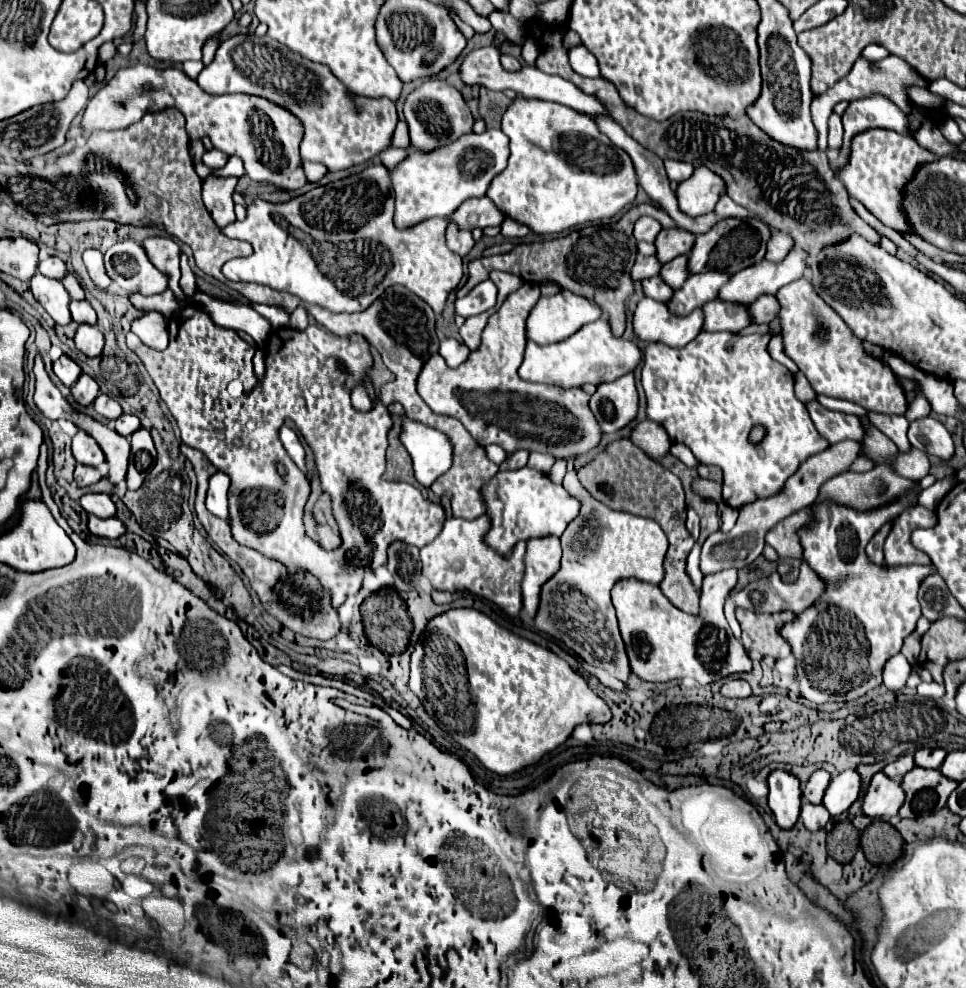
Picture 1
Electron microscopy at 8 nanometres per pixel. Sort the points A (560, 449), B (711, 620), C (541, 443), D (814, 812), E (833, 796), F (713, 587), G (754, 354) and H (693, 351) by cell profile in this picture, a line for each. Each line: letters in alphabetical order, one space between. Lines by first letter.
A C
B F
D
E
G H

